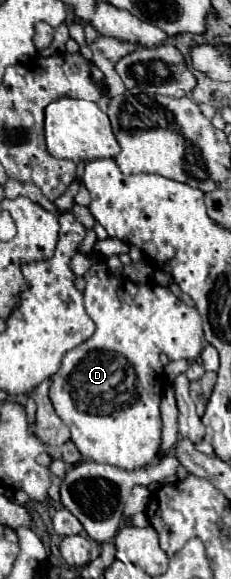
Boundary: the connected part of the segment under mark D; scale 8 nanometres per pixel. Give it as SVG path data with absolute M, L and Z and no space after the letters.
M95 257L95 263L83 277L87 283L83 291L85 311L95 323L95 333L63 357L61 369L53 375L49 397L61 421L71 429L71 441L77 445L83 459L115 465L127 471L141 469L153 463L161 451L159 401L163 395L164 367L159 355L163 353L163 347L169 345L169 337L172 337L178 359L186 359L189 363L196 361L205 343L201 317L195 307L185 305L167 287L137 285L111 275L107 271L105 257Z

